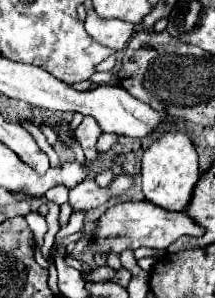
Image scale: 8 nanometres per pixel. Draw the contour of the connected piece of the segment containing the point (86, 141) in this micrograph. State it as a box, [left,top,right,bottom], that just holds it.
[75,117,103,161]

